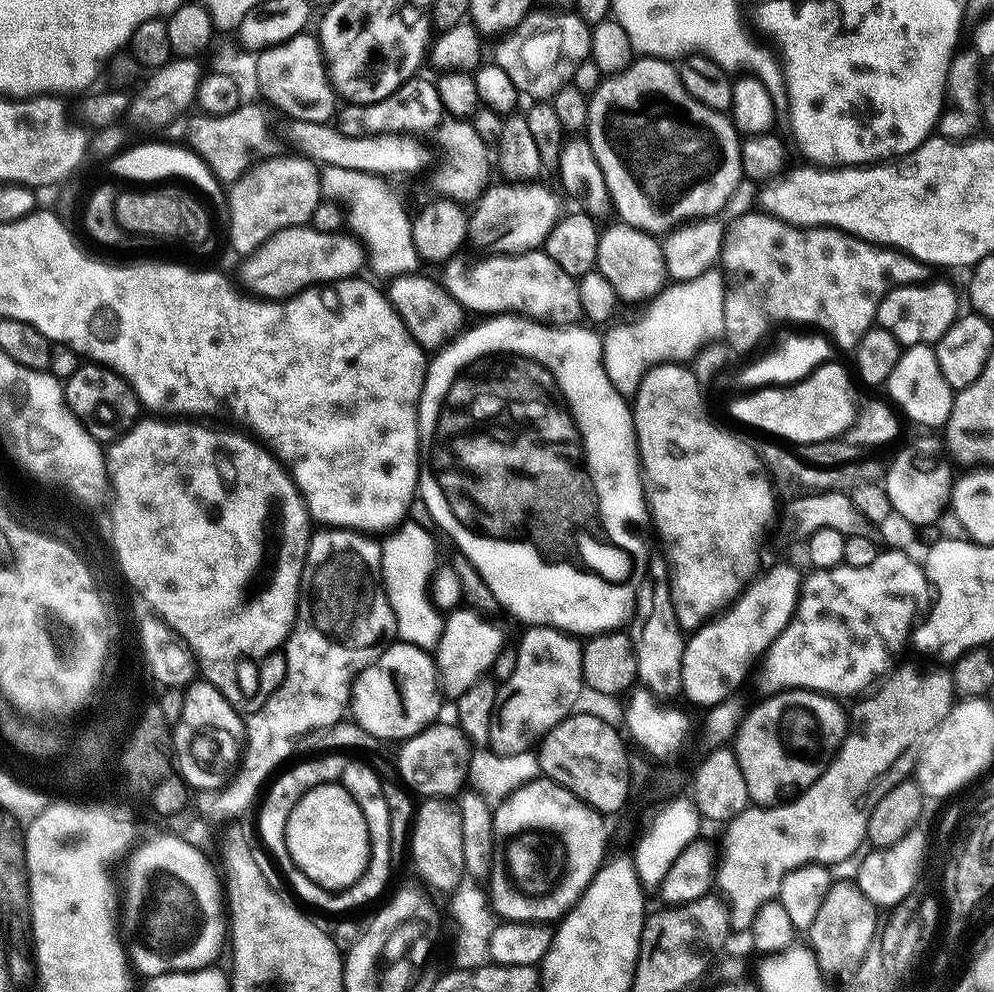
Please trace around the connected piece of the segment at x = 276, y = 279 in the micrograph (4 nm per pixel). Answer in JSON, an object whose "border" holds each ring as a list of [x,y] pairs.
{"border":[[[297,226],[276,232],[245,260],[248,261],[240,268],[239,283],[244,283],[249,288],[247,291],[261,301],[279,302],[297,296],[305,288],[327,286],[355,277],[359,273],[356,271],[365,267],[366,253],[360,241],[351,234],[319,232],[311,226]]]}

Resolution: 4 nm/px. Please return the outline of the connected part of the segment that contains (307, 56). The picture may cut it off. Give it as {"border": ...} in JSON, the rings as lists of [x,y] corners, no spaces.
{"border":[[[308,35],[295,36],[259,53],[255,57],[256,84],[278,111],[285,112],[288,120],[327,124],[337,115],[338,97],[328,81],[320,41],[315,35]]]}

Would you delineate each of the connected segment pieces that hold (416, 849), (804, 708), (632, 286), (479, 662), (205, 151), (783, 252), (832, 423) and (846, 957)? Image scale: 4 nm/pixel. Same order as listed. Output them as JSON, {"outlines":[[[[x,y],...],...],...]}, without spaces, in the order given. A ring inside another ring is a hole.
{"outlines":[[[[424,798],[419,801],[412,821],[410,837],[410,860],[416,863],[416,868],[425,880],[434,888],[449,888],[455,890],[460,885],[460,878],[465,874],[464,855],[462,854],[462,814],[460,805],[452,798]]],[[[790,688],[763,697],[753,708],[747,709],[740,722],[740,729],[734,737],[734,751],[738,766],[742,766],[742,778],[746,778],[749,801],[761,808],[774,808],[777,804],[795,797],[809,788],[826,770],[832,757],[848,735],[850,716],[839,699],[826,696],[823,692],[813,692],[810,688]]],[[[623,222],[615,223],[600,233],[595,271],[604,275],[610,286],[614,286],[621,301],[629,300],[632,304],[639,300],[651,302],[670,280],[664,261],[663,243],[653,233],[643,232]]],[[[452,610],[447,613],[442,630],[442,638],[434,650],[436,674],[440,682],[441,693],[445,697],[459,698],[474,686],[485,675],[484,672],[500,656],[500,647],[504,644],[504,636],[475,610]]],[[[247,104],[225,116],[195,114],[196,116],[187,117],[188,129],[184,132],[185,138],[188,139],[187,147],[196,152],[208,164],[209,170],[217,179],[228,186],[235,184],[257,158],[267,157],[273,151],[272,138],[268,134],[263,110]]],[[[763,210],[748,212],[745,216],[740,216],[731,225],[727,225],[724,234],[724,244],[721,246],[719,257],[719,267],[722,269],[724,278],[724,334],[723,339],[726,341],[733,353],[748,352],[768,331],[771,330],[772,324],[784,324],[789,320],[792,324],[813,324],[813,329],[819,330],[825,337],[831,338],[837,345],[848,350],[855,349],[856,343],[860,340],[861,332],[873,327],[876,319],[876,311],[882,302],[882,298],[892,288],[901,288],[904,284],[922,284],[929,279],[929,265],[915,257],[908,255],[907,252],[901,252],[895,248],[873,244],[870,240],[860,240],[857,236],[852,236],[849,232],[843,232],[838,228],[826,227],[800,227],[797,224],[788,224],[779,217],[769,215]]],[[[825,362],[803,380],[783,386],[762,387],[740,394],[732,404],[732,416],[748,428],[761,428],[762,433],[784,442],[820,444],[823,440],[843,437],[856,421],[858,399],[852,389],[853,377],[840,364]]],[[[840,879],[833,881],[830,890],[822,900],[817,917],[808,929],[810,946],[823,969],[842,970],[845,968],[846,970],[853,964],[856,956],[863,952],[867,940],[877,933],[876,913],[878,913],[877,906],[865,896],[855,881],[851,879],[850,881]]]]}

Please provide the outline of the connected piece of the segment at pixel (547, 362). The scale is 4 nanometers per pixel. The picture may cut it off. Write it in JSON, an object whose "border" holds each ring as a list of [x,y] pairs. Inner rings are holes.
{"border":[[[496,314],[481,320],[484,320],[481,324],[461,332],[431,357],[420,395],[419,499],[424,499],[429,518],[460,547],[457,548],[459,555],[465,556],[474,570],[482,574],[486,586],[490,586],[490,594],[494,594],[505,613],[513,612],[518,619],[525,620],[525,625],[558,628],[580,638],[623,629],[631,621],[640,585],[645,583],[650,572],[649,541],[632,540],[632,536],[626,535],[627,525],[629,520],[649,521],[650,514],[640,502],[646,495],[646,488],[635,480],[635,476],[642,471],[642,465],[632,409],[629,401],[614,390],[614,382],[606,378],[601,333],[588,326],[541,324],[539,320],[515,314]]]}

